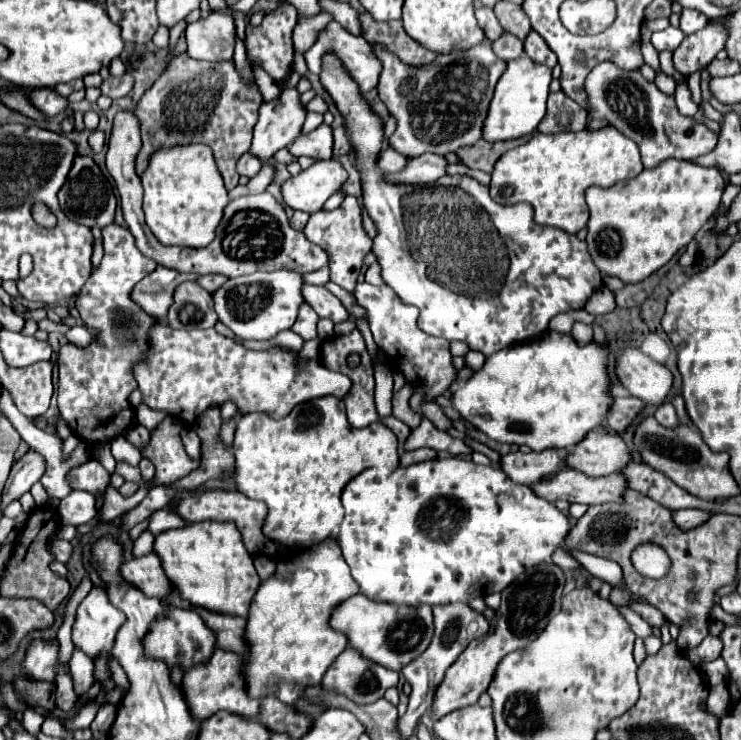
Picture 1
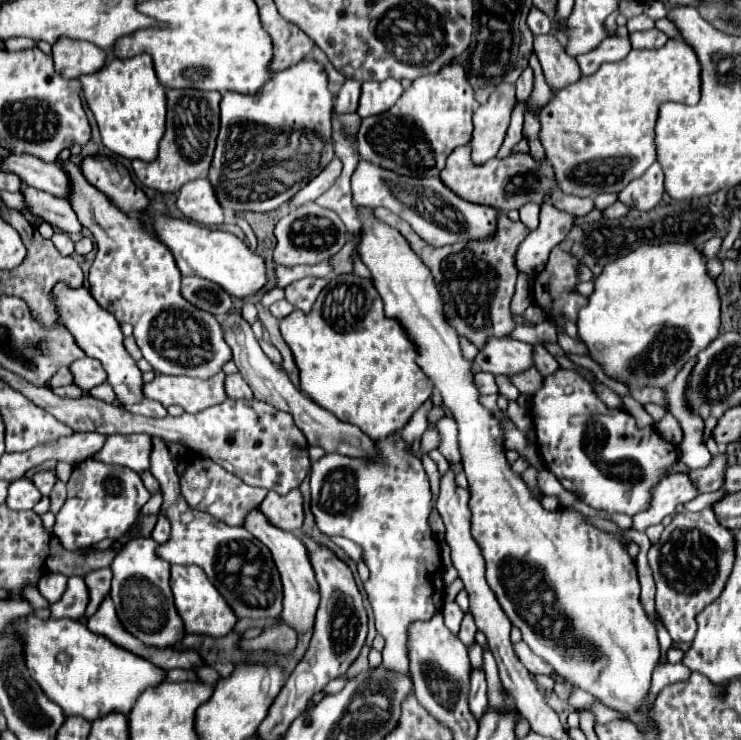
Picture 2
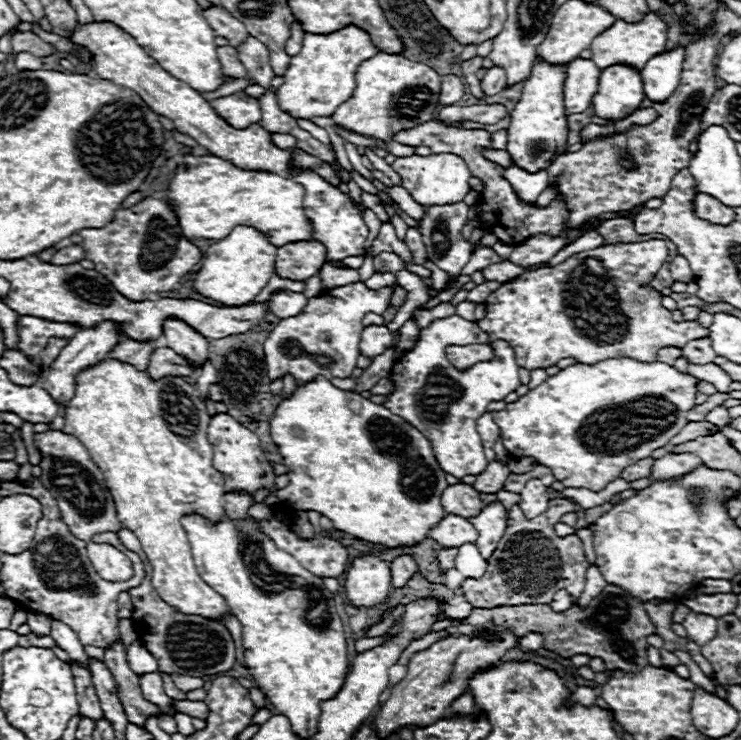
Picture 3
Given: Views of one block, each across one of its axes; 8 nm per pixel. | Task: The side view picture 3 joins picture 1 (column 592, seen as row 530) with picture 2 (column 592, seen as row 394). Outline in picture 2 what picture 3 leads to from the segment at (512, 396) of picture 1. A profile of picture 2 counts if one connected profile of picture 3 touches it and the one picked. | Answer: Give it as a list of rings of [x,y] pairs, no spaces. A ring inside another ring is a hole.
[[[660,244],[660,246],[642,246],[634,252],[630,252],[628,256],[618,258],[616,262],[610,262],[604,266],[602,274],[594,280],[594,292],[588,296],[588,304],[578,312],[578,320],[576,320],[576,328],[578,328],[578,340],[586,346],[588,356],[600,366],[600,370],[606,374],[606,378],[614,380],[614,382],[622,382],[628,388],[644,388],[644,386],[654,386],[654,388],[662,388],[672,384],[672,380],[676,378],[676,374],[682,370],[682,366],[696,358],[698,352],[702,352],[712,340],[718,338],[718,328],[720,328],[720,298],[718,298],[718,288],[714,284],[714,280],[706,274],[706,264],[702,254],[690,246],[690,244]]]

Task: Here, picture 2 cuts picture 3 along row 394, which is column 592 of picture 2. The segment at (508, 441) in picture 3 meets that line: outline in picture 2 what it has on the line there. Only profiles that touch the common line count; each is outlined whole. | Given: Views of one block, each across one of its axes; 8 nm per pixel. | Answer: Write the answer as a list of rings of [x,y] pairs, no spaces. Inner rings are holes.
[[[356,208],[358,210],[358,214],[360,214],[360,220],[362,220],[362,242],[360,242],[360,258],[362,258],[362,262],[368,266],[368,270],[372,272],[372,278],[374,278],[374,286],[376,286],[376,290],[378,290],[378,294],[382,296],[382,300],[384,300],[384,310],[386,310],[386,316],[388,318],[394,318],[394,320],[398,320],[400,324],[402,324],[402,328],[406,330],[406,334],[410,336],[410,340],[412,340],[412,344],[414,344],[414,348],[416,348],[416,354],[418,354],[418,366],[422,368],[422,372],[432,380],[432,384],[434,384],[434,388],[442,394],[442,398],[444,398],[444,404],[448,406],[448,410],[452,412],[452,418],[454,418],[454,422],[458,424],[458,448],[460,448],[460,456],[462,456],[462,464],[464,464],[464,474],[466,474],[466,478],[468,478],[468,490],[470,490],[470,502],[468,502],[468,506],[470,506],[470,512],[472,512],[472,518],[470,518],[470,522],[472,522],[472,536],[474,536],[474,540],[478,542],[478,546],[480,546],[480,550],[482,550],[482,558],[484,558],[484,562],[486,562],[486,582],[488,582],[488,586],[494,590],[494,594],[496,594],[496,598],[498,598],[498,602],[500,602],[500,606],[502,606],[502,610],[506,612],[506,616],[510,618],[510,622],[512,622],[512,626],[516,626],[520,632],[522,632],[522,640],[532,648],[532,652],[534,654],[538,654],[540,658],[544,658],[552,668],[554,668],[554,672],[558,672],[566,682],[570,682],[570,684],[574,684],[576,688],[580,688],[580,690],[586,690],[588,694],[592,694],[594,698],[598,698],[602,704],[606,704],[606,706],[610,706],[610,708],[616,708],[616,710],[620,710],[622,714],[626,714],[628,716],[628,720],[630,722],[638,722],[638,724],[648,724],[650,722],[650,718],[648,718],[648,712],[650,712],[650,708],[646,710],[646,712],[638,712],[638,708],[644,704],[644,700],[646,700],[646,696],[648,696],[648,690],[650,690],[650,678],[652,678],[652,670],[654,670],[654,666],[658,664],[658,658],[660,658],[660,644],[658,644],[658,636],[656,636],[656,626],[654,626],[654,622],[648,618],[648,614],[644,612],[644,608],[642,608],[642,604],[640,604],[640,582],[638,582],[638,574],[636,574],[636,564],[634,564],[634,560],[630,558],[630,554],[628,554],[628,544],[632,542],[628,536],[624,536],[624,534],[612,534],[612,532],[604,532],[604,530],[600,530],[600,528],[596,528],[596,526],[592,526],[588,520],[586,520],[586,516],[582,514],[582,512],[578,512],[578,510],[574,510],[574,508],[558,508],[558,510],[546,510],[544,506],[542,506],[542,502],[540,502],[540,498],[536,496],[536,494],[532,494],[532,490],[526,486],[526,482],[522,480],[522,476],[520,474],[516,474],[514,470],[512,470],[512,466],[510,466],[510,462],[508,462],[508,458],[506,458],[506,454],[504,454],[504,446],[500,444],[500,440],[498,440],[498,436],[500,436],[500,428],[494,424],[496,422],[496,418],[492,416],[492,412],[488,410],[488,408],[484,408],[482,404],[480,404],[480,392],[478,392],[478,386],[476,386],[476,382],[474,382],[474,374],[476,374],[476,364],[472,362],[472,360],[466,360],[464,358],[464,354],[462,354],[462,350],[460,350],[460,342],[458,342],[458,332],[454,330],[454,326],[448,322],[448,318],[446,318],[446,314],[444,314],[444,304],[442,304],[442,298],[440,298],[440,292],[438,292],[438,288],[436,288],[436,284],[434,284],[434,278],[432,278],[432,274],[430,274],[430,270],[426,268],[426,264],[422,264],[422,260],[420,260],[420,256],[418,254],[414,254],[414,250],[410,250],[410,244],[406,242],[406,238],[402,238],[402,234],[398,234],[398,230],[394,230],[392,226],[386,226],[384,222],[378,222],[372,214],[374,214],[374,210],[372,208]]]

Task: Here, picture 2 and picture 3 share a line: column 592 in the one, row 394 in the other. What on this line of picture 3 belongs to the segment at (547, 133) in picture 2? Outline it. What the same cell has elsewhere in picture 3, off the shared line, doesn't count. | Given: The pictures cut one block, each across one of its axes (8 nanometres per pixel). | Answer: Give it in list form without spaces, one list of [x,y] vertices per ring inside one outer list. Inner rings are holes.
[[[106,358],[98,362],[98,366],[86,368],[78,374],[76,392],[64,410],[64,420],[62,432],[84,444],[106,478],[106,486],[116,502],[118,520],[140,540],[142,550],[152,564],[152,586],[158,590],[160,598],[184,614],[222,620],[220,614],[230,610],[224,598],[200,578],[192,560],[186,530],[180,524],[180,516],[190,512],[206,514],[212,522],[218,522],[224,516],[224,478],[212,468],[212,446],[206,438],[210,414],[198,400],[198,390],[182,376],[152,380],[148,372],[140,372],[132,364]]]

